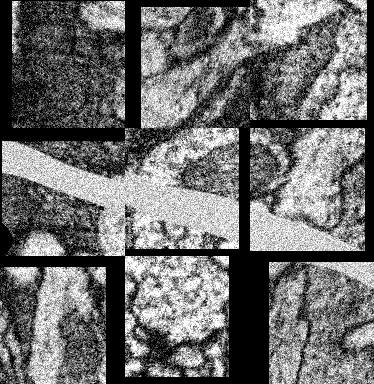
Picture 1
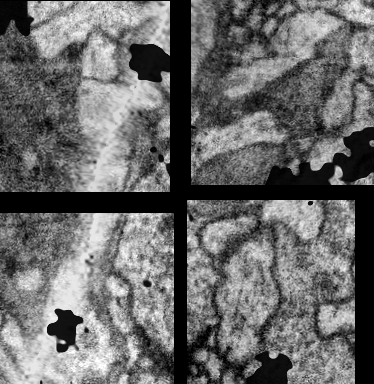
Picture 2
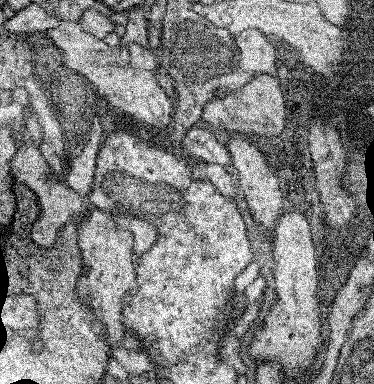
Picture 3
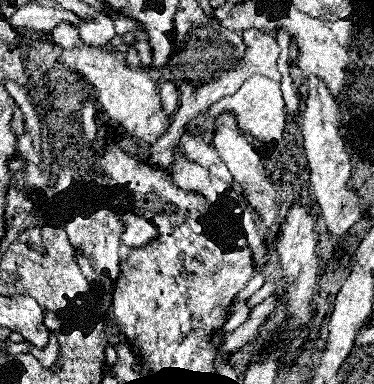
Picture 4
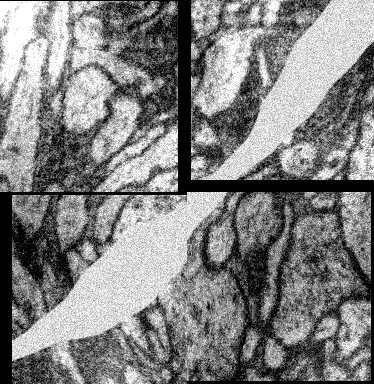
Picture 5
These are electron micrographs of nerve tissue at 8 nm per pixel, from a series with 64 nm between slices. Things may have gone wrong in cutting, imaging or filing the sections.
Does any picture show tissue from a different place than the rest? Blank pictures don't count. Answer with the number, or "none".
none

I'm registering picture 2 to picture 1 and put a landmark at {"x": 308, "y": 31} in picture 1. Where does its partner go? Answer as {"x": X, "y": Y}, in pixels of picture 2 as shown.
{"x": 320, "y": 47}

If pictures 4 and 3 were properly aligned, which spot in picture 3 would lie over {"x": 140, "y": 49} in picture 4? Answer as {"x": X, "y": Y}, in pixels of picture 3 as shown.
{"x": 135, "y": 45}

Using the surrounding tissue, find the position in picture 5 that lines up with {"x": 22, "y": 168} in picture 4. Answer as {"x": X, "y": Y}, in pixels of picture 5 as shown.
{"x": 343, "y": 175}

